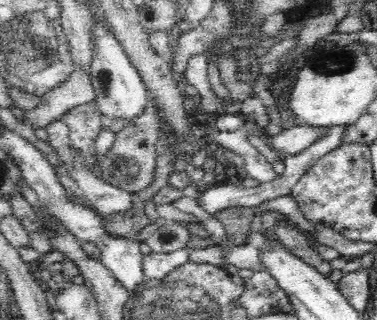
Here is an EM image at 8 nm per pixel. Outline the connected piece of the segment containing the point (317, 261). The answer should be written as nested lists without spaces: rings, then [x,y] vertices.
[[[280,222],[273,227],[273,230],[279,242],[283,244],[283,247],[285,247],[289,253],[303,260],[307,265],[314,267],[319,273],[329,277],[329,273],[331,273],[329,261],[323,259],[318,251],[309,244],[309,240],[301,234],[301,231],[293,228],[292,223],[287,224],[287,222]]]

